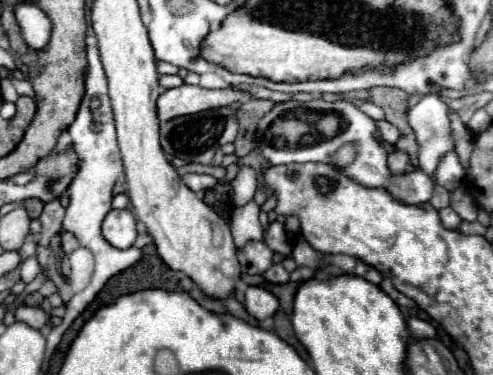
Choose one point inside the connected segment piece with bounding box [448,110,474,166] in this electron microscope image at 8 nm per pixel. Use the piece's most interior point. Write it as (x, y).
(463, 145)

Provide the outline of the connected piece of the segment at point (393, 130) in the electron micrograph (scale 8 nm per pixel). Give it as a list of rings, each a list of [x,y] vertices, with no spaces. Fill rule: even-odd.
[[[386,120],[375,121],[377,127],[380,129],[384,140],[390,144],[396,144],[400,137],[399,130]]]

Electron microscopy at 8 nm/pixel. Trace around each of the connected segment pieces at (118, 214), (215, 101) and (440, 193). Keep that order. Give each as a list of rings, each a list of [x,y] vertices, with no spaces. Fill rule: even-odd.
[[[110,210],[102,222],[102,234],[114,248],[130,248],[136,240],[136,218],[130,210]]]
[[[182,84],[178,88],[164,90],[156,100],[158,120],[166,122],[178,116],[186,114],[198,114],[202,110],[218,108],[218,106],[230,106],[238,100],[242,100],[246,92],[238,90],[206,90],[200,86]]]
[[[436,184],[436,188],[434,188],[434,196],[432,196],[430,204],[432,204],[436,210],[450,206],[450,192],[448,192],[446,188],[442,188],[442,186]]]

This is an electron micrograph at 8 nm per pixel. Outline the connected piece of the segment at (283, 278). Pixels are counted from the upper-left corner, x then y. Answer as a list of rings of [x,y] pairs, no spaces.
[[[274,264],[272,268],[268,268],[268,270],[264,272],[264,278],[266,278],[268,282],[272,282],[272,284],[286,284],[286,282],[288,282],[288,272],[284,270],[282,264]]]

